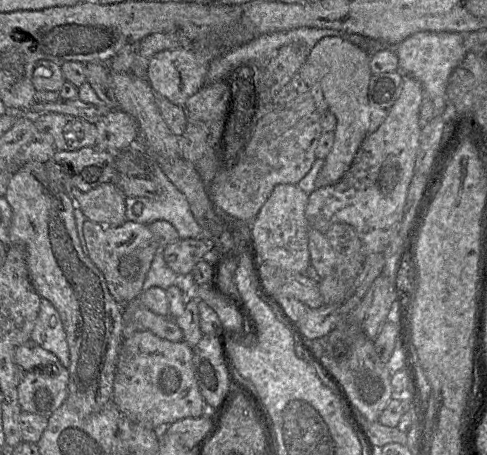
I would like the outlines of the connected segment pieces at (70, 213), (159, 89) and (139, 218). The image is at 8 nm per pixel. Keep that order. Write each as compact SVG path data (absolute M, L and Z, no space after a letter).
M29 162L25 164L10 180L5 198L12 209L12 218L9 226L9 239L11 245L18 245L25 250L26 264L30 281L41 298L45 298L58 311L62 325L66 334L70 353L70 364L68 367L69 380L68 380L68 395L66 402L69 407L76 411L80 416L90 416L99 412L105 404L112 400L113 395L113 382L116 372L118 355L121 344L124 340L123 337L123 306L118 303L110 294L105 278L101 271L94 265L88 255L86 255L81 247L81 243L77 234L75 218L74 218L74 201L69 193L67 193L58 182L53 181L46 169L46 165L40 162Z
M190 47L165 50L150 60L147 80L156 95L184 107L186 101L206 84L210 60L196 54Z
M151 161L150 178L159 186L157 198L126 197L126 220L148 225L156 220L170 222L180 239L199 238L203 230L195 220L185 195Z

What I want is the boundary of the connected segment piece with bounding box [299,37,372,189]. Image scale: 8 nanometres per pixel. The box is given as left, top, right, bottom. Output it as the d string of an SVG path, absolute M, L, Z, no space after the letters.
M325 37L309 52L299 71L310 89L314 85L320 86L328 109L337 119L333 131L334 143L315 180L316 189L333 185L345 175L362 141L370 134L368 133L370 122L368 86L372 76L370 56L365 49L352 42L338 37Z

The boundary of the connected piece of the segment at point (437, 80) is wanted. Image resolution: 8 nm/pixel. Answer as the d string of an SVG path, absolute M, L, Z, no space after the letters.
M421 31L407 37L394 49L399 59L399 70L404 75L414 77L421 84L425 97L433 102L433 117L442 116L447 104L448 79L467 53L464 46L464 34Z

